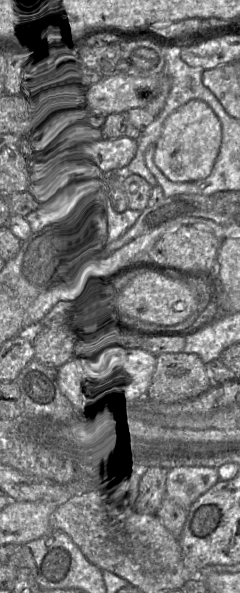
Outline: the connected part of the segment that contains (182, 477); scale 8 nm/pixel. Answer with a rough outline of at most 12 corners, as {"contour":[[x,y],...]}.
{"contour":[[174,467],[165,497],[187,511],[218,481],[214,467]]}

